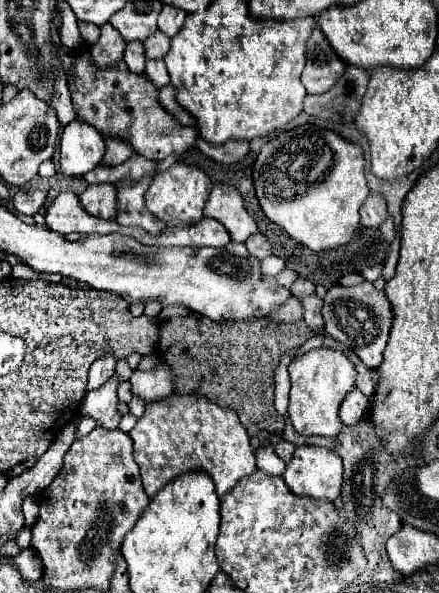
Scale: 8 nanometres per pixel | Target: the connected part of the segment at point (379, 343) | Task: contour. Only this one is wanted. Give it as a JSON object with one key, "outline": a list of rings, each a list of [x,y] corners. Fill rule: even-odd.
{"outline":[[[361,282],[351,288],[335,284],[327,290],[321,312],[323,312],[327,334],[331,338],[353,350],[365,366],[377,368],[381,364],[393,322],[393,312],[389,300],[385,298],[385,292],[379,292],[371,282]]]}

